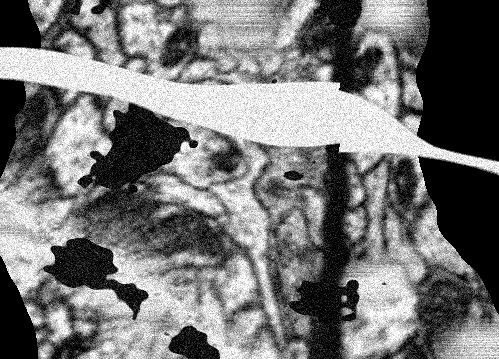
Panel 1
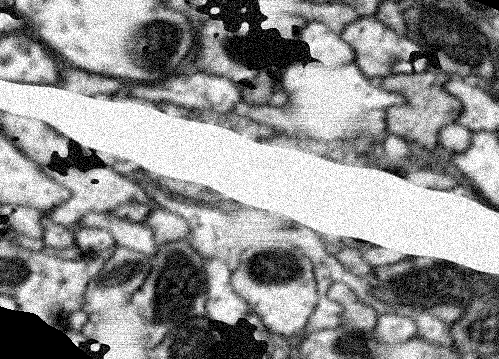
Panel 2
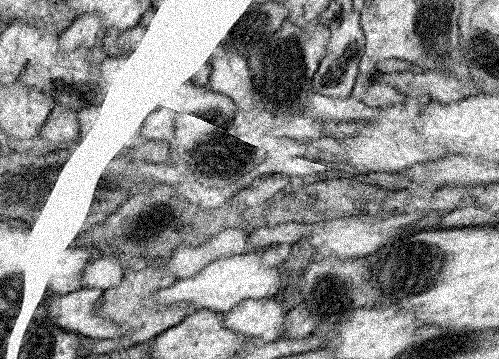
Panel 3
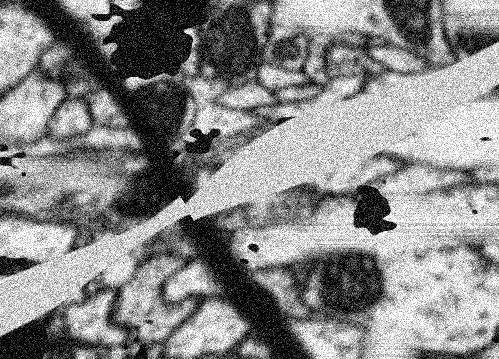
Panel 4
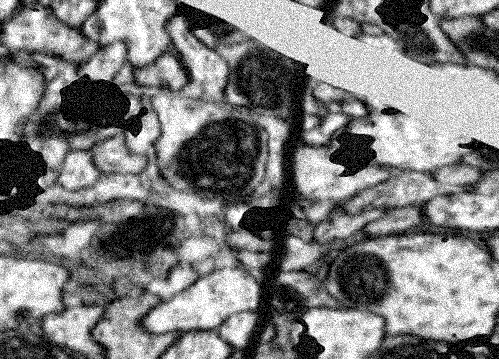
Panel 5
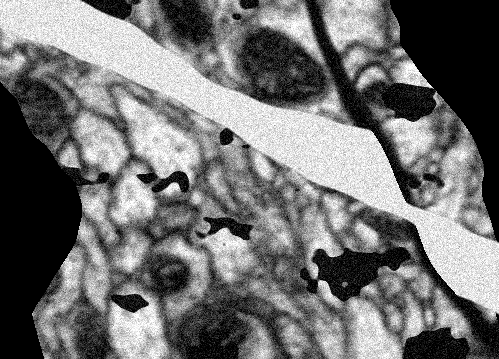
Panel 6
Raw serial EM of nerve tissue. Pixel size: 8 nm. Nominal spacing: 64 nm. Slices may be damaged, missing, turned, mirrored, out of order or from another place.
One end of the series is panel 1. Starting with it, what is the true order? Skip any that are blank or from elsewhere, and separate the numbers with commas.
1, 2, 3, 4, 5, 6

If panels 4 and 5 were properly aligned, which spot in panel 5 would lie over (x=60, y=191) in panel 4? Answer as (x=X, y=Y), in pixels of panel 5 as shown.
(x=60, y=228)

